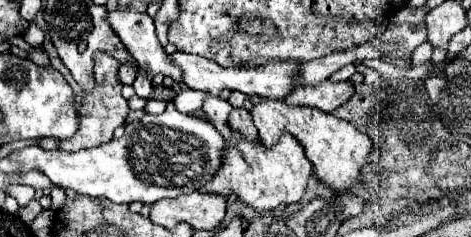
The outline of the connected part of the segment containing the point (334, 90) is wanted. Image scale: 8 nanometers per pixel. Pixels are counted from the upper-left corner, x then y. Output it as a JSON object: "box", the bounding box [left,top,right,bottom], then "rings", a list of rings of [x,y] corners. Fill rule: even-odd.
{"box":[285,82,355,112],"rings":[[[321,82],[319,86],[299,86],[291,94],[285,96],[285,104],[291,106],[307,106],[317,108],[321,112],[333,112],[343,102],[353,96],[355,88],[351,82]]]}

